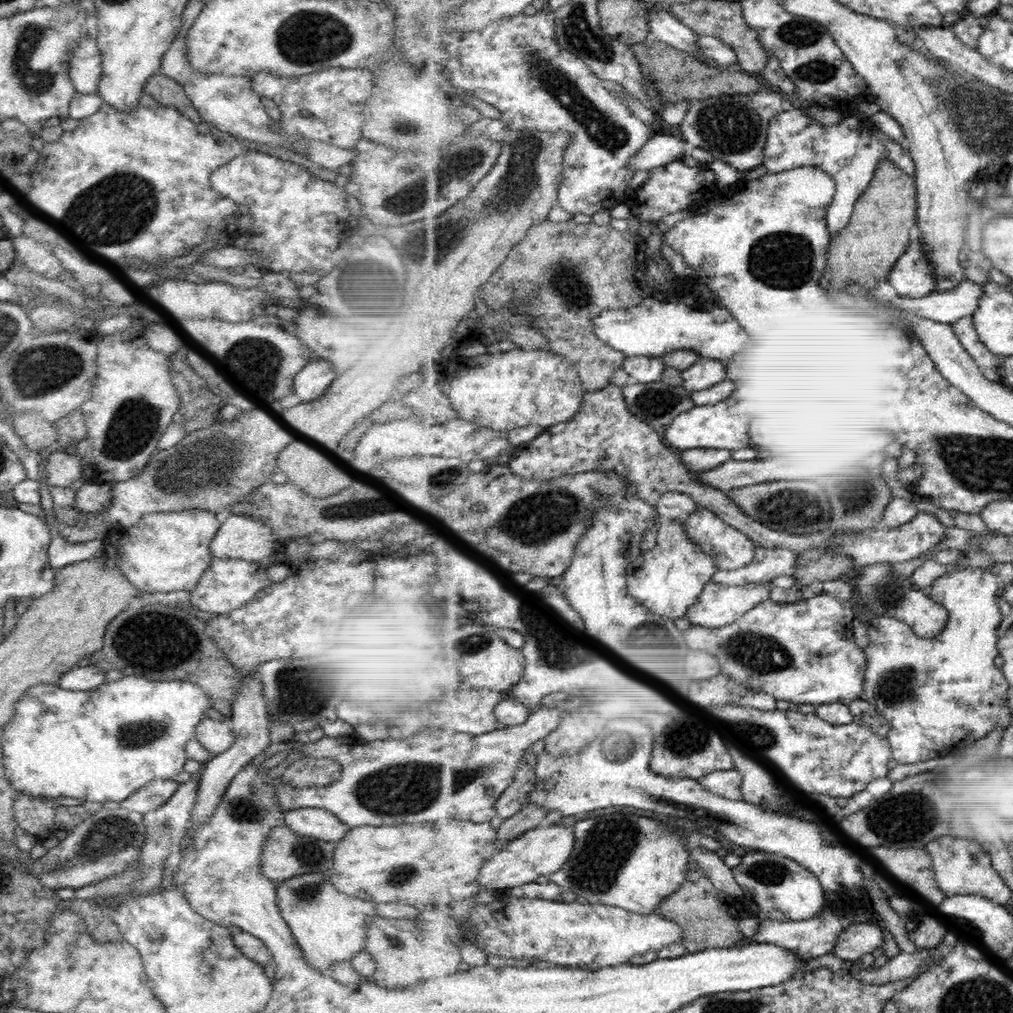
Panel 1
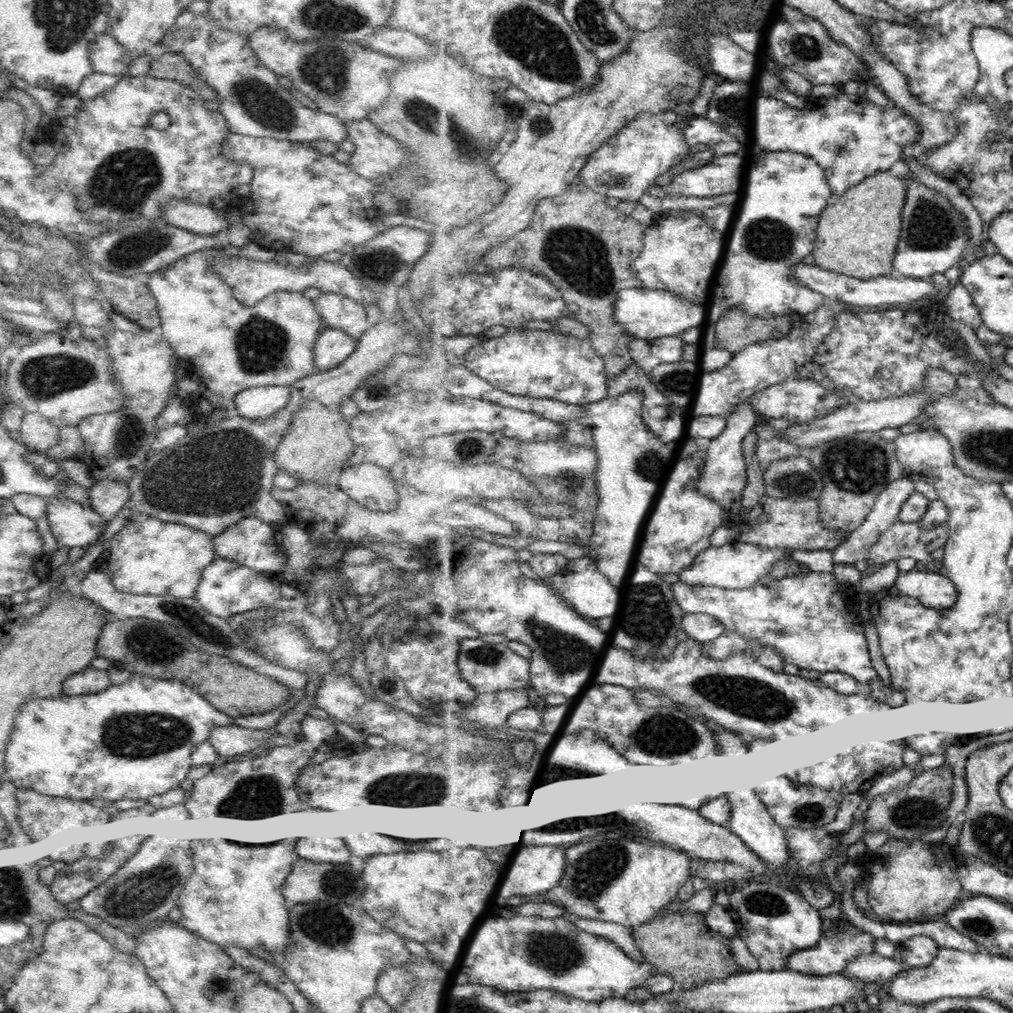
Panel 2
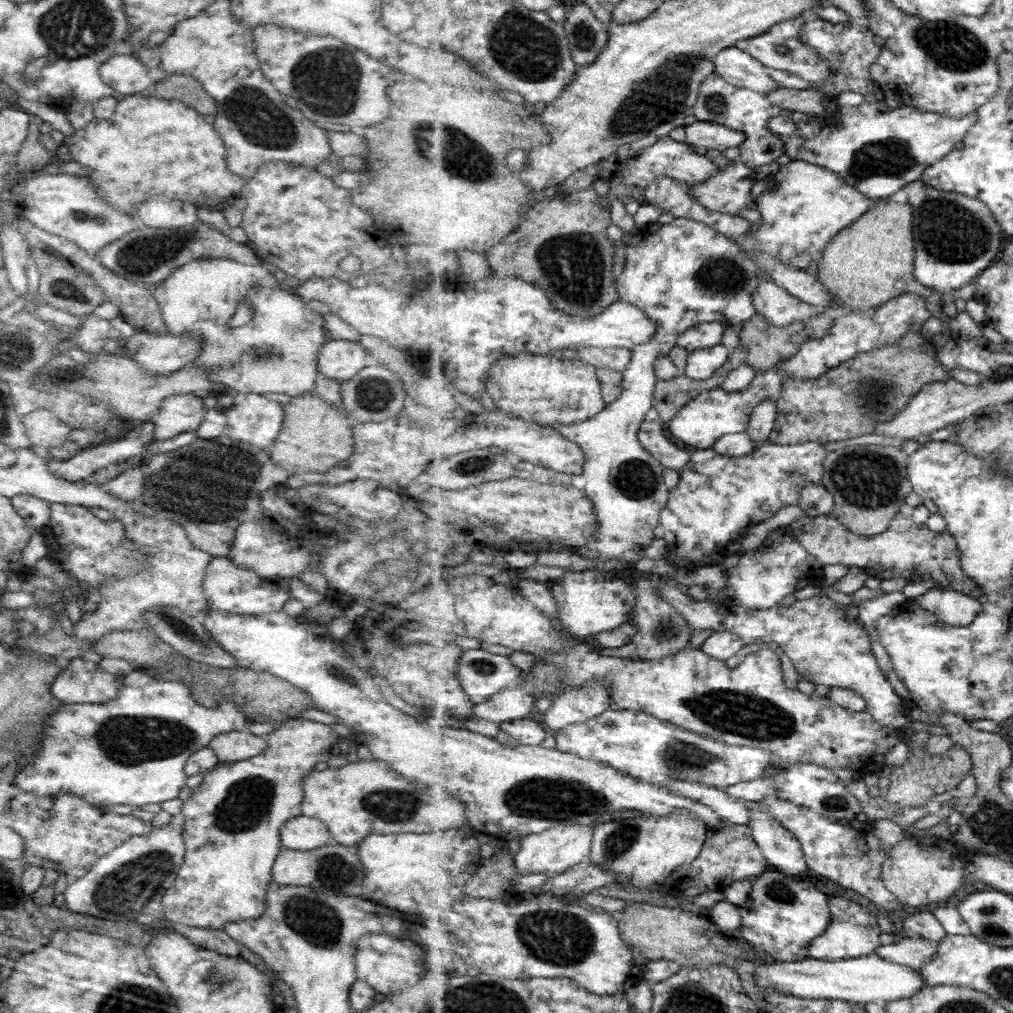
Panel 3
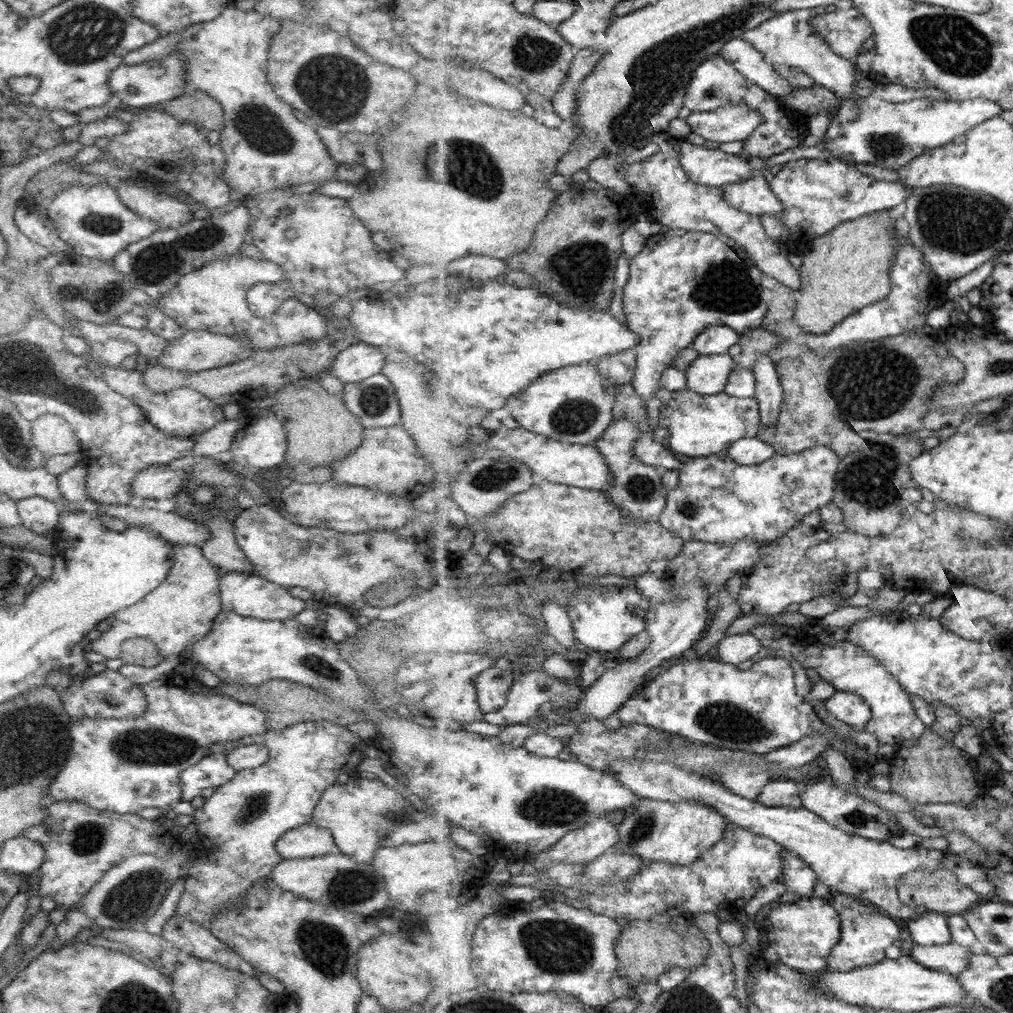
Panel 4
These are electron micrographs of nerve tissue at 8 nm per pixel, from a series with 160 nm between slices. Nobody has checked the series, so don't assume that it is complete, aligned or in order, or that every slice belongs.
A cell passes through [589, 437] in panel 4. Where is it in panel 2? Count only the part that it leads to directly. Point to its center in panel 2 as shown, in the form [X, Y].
[526, 363]

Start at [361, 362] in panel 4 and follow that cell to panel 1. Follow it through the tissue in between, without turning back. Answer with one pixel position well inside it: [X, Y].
[313, 380]

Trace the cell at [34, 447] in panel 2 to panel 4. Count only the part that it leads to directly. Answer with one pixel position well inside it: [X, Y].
[53, 436]

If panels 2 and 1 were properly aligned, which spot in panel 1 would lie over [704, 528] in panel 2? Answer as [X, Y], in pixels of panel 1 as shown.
[710, 561]

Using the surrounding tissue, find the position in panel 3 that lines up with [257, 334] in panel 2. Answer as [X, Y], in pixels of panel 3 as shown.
[255, 345]

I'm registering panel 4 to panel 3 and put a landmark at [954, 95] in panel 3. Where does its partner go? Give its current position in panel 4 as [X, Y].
[949, 87]

